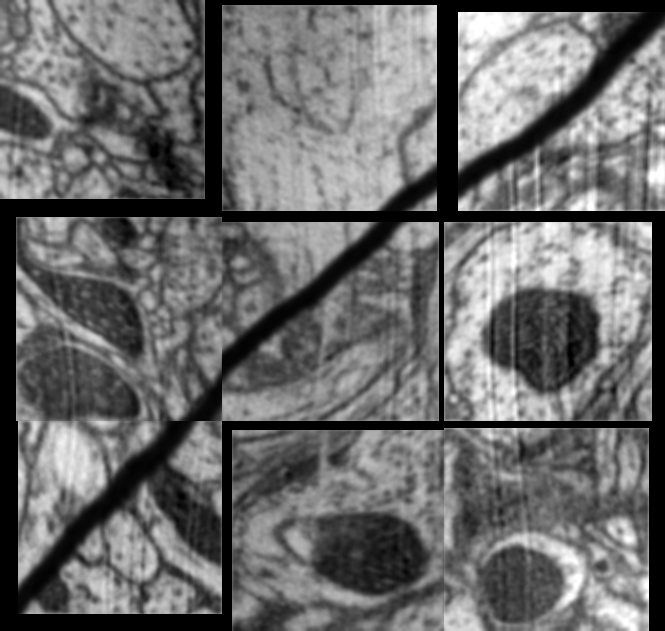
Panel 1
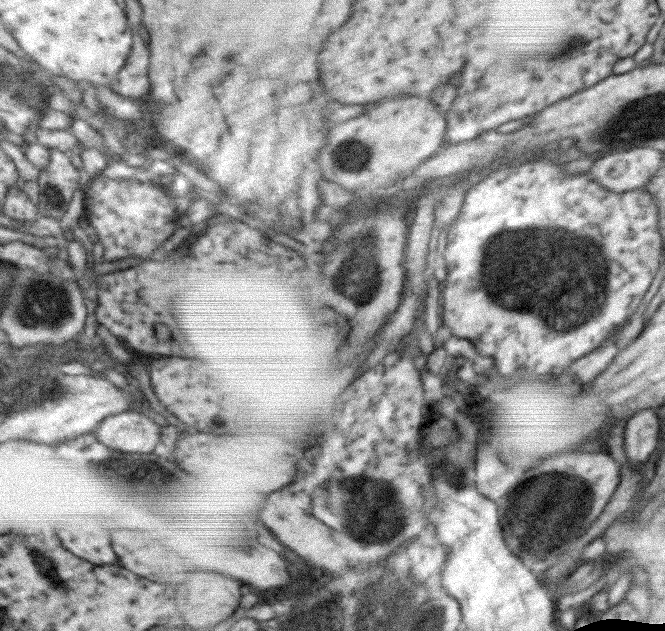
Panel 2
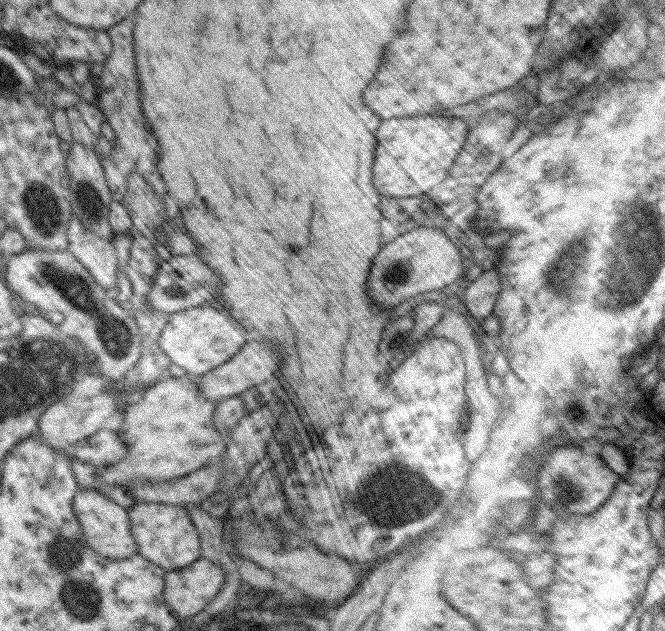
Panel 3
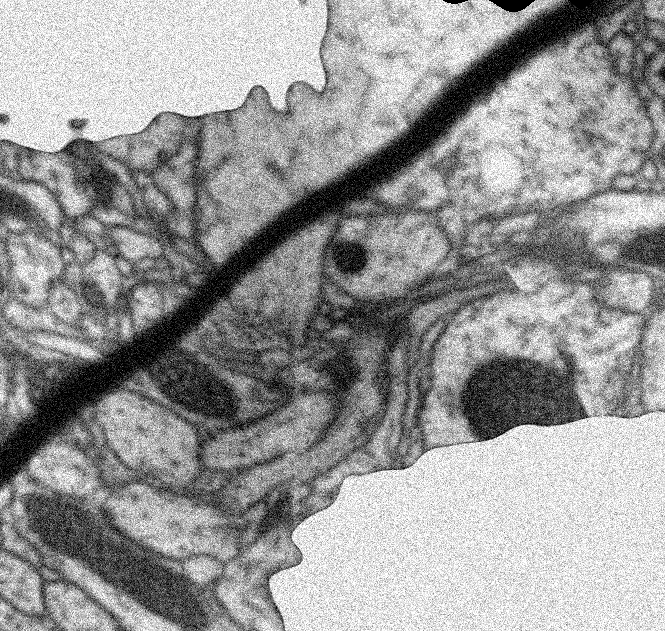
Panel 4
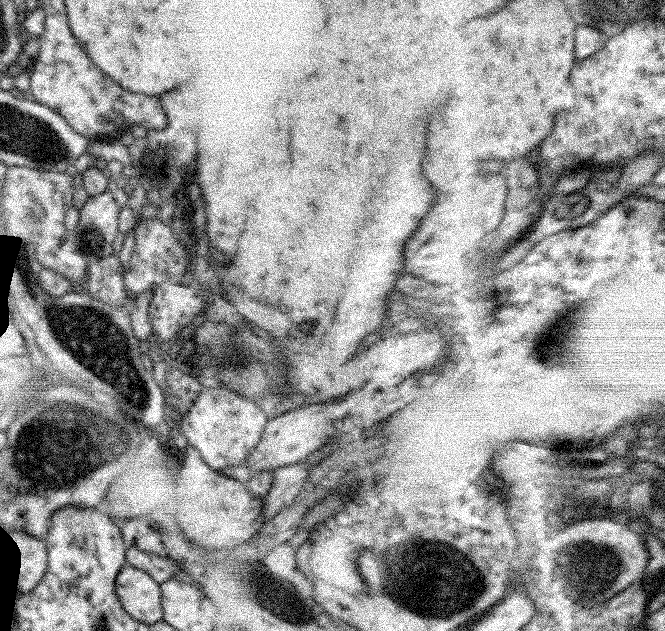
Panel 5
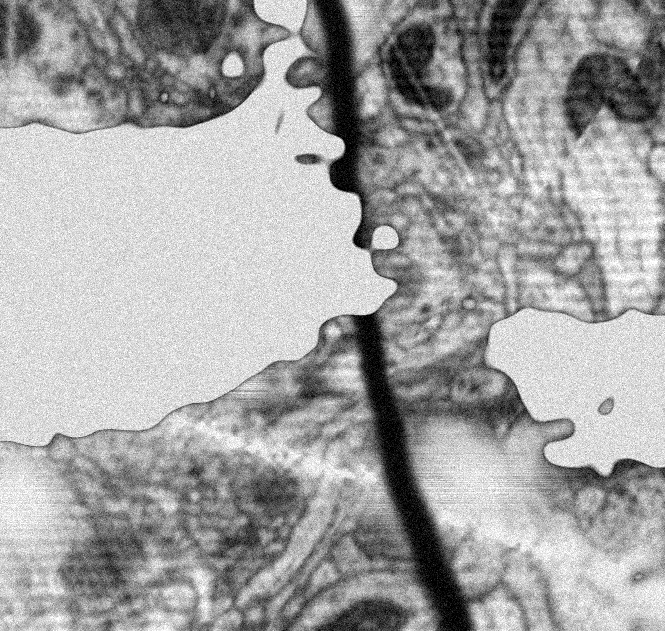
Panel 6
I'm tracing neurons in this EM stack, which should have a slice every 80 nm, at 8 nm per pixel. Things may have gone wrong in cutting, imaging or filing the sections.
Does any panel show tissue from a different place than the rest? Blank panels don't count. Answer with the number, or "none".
6

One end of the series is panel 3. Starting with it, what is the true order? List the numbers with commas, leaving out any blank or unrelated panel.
3, 5, 1, 4, 2

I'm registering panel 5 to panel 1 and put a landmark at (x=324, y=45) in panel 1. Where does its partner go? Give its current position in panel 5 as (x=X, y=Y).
(x=344, y=18)

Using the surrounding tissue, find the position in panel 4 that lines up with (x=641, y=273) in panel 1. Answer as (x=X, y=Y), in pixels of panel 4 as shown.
(x=631, y=334)

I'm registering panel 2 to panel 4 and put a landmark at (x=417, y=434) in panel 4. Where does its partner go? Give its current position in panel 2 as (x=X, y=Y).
(x=445, y=327)

